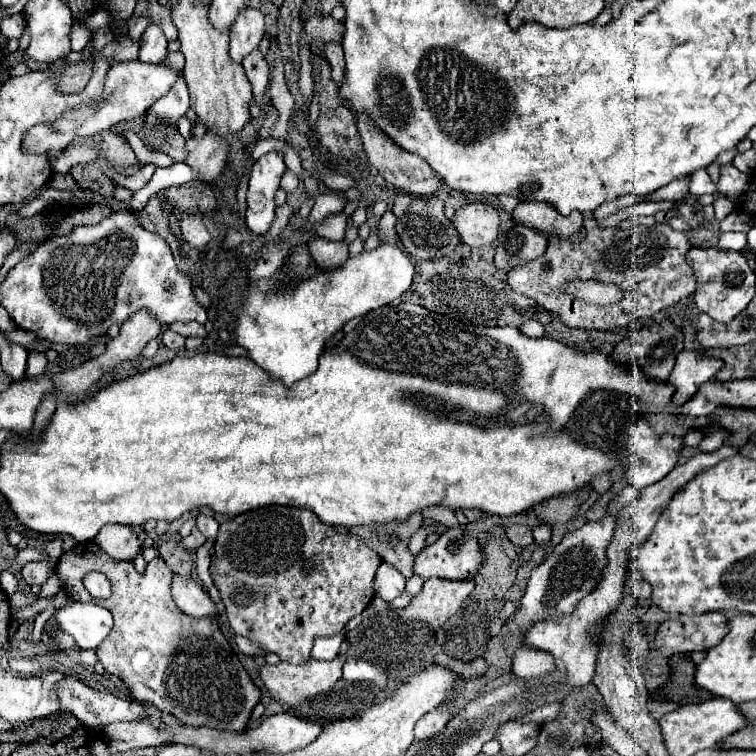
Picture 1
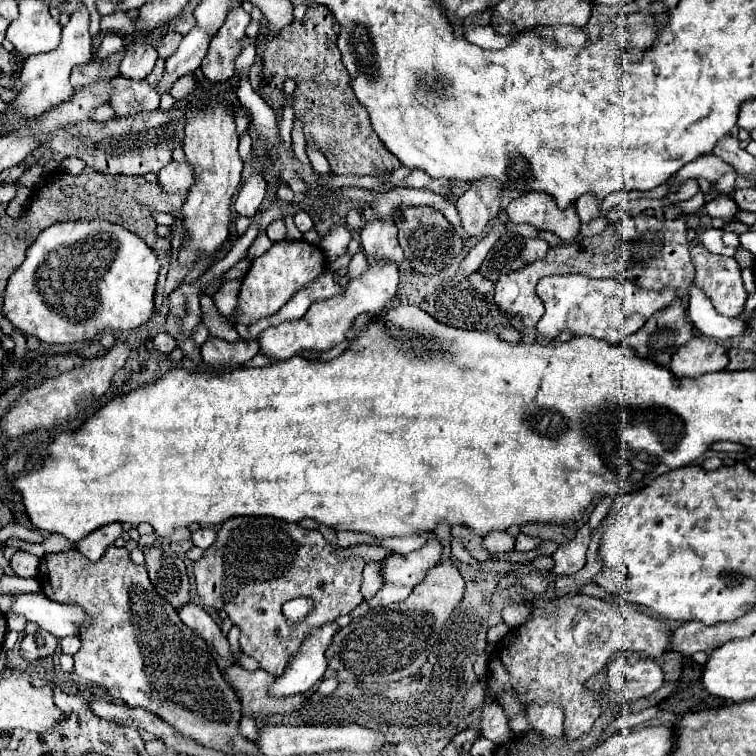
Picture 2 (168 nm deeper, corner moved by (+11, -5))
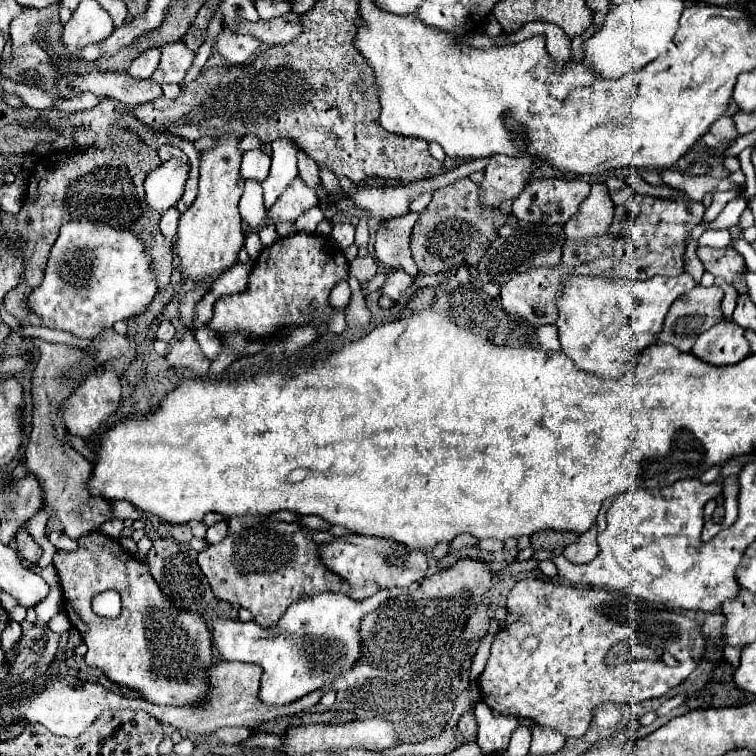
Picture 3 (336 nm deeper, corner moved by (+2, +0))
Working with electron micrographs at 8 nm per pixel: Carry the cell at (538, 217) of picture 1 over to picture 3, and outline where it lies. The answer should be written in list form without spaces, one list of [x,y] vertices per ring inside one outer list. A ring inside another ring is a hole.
[[[541,178],[525,186],[525,190],[513,202],[513,216],[533,224],[565,224],[577,212],[581,202],[589,196],[589,184],[585,180],[561,180],[561,178]]]

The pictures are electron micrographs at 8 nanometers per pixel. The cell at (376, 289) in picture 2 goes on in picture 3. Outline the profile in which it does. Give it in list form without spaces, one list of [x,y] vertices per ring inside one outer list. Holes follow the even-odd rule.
[[[391,270],[387,274],[387,278],[385,278],[385,284],[381,288],[381,294],[383,296],[389,296],[395,302],[395,300],[399,300],[405,294],[405,290],[411,284],[413,284],[413,278],[405,270]]]

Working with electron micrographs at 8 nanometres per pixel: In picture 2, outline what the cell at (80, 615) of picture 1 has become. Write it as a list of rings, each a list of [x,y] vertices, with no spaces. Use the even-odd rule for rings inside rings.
[[[14,593],[12,607],[6,615],[22,615],[28,621],[50,631],[54,637],[76,637],[84,627],[88,627],[86,611],[78,605],[54,603],[44,593]]]

